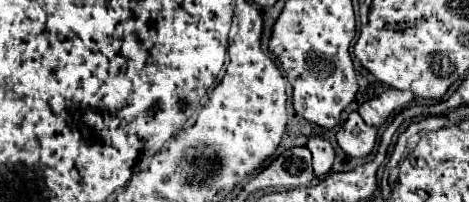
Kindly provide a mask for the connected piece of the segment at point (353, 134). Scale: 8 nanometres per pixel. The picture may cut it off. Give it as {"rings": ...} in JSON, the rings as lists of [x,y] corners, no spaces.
{"rings":[[[352,111],[340,125],[336,139],[346,155],[366,157],[376,143],[376,129],[372,125],[366,125],[358,111]]]}

